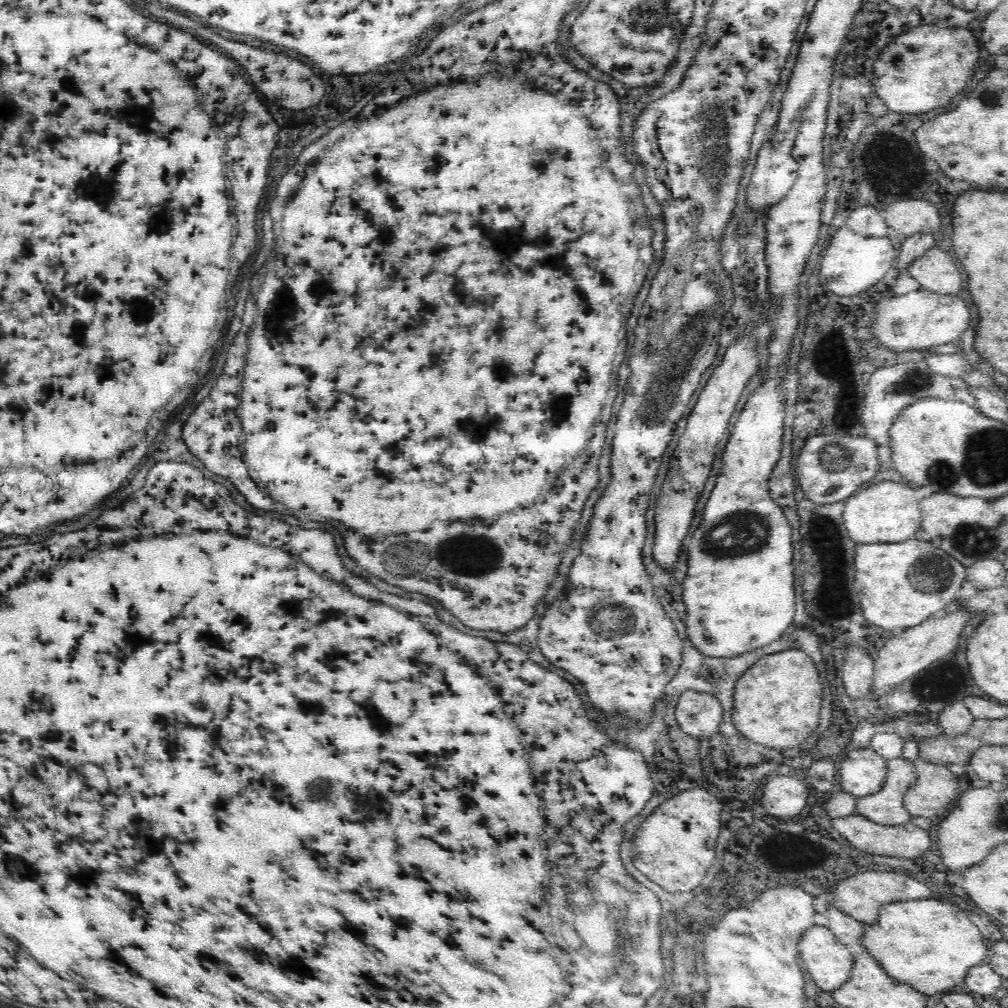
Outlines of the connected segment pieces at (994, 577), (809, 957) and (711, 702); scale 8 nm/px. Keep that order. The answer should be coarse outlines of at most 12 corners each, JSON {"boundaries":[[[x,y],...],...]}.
{"boundaries":[[[997,559],[966,566],[964,586],[978,590],[1004,586],[1004,565]],[[828,927],[805,930],[798,948],[812,981],[832,992],[853,955]],[[688,689],[675,716],[690,736],[712,736],[720,702]]]}

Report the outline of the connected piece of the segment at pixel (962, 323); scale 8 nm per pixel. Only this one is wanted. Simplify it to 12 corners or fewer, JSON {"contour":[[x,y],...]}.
{"contour":[[921,288],[882,298],[872,334],[890,353],[958,340],[970,308]]}

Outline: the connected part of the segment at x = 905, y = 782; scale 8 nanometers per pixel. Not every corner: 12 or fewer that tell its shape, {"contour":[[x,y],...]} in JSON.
{"contour":[[888,760],[878,792],[856,797],[854,814],[889,827],[912,816],[902,798],[913,761]]}

